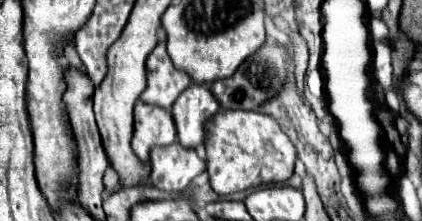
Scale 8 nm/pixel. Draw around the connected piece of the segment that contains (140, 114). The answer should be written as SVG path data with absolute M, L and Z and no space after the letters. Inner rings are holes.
M143 101L135 103L135 135L131 147L135 155L149 161L149 151L155 145L171 145L177 141L171 111Z

